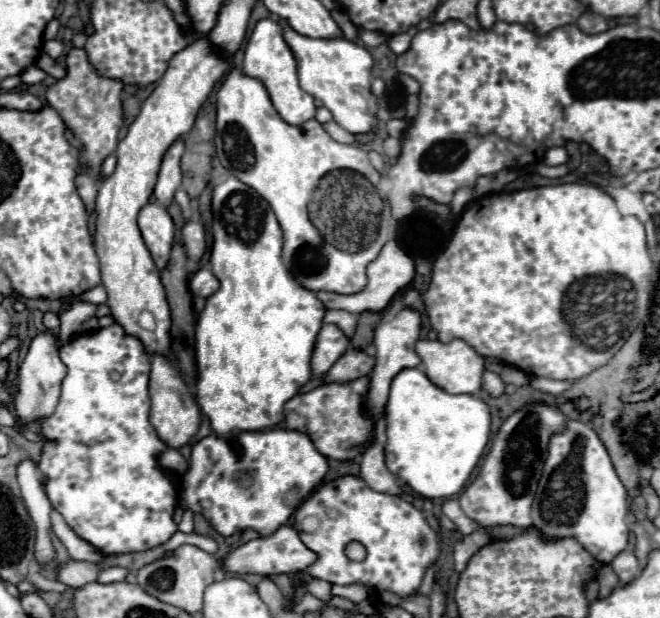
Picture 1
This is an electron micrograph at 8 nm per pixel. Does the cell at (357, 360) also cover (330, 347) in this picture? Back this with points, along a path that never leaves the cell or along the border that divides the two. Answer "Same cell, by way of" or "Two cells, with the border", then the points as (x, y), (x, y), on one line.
Two cells, with the border (324, 384), (324, 375), (350, 347)

